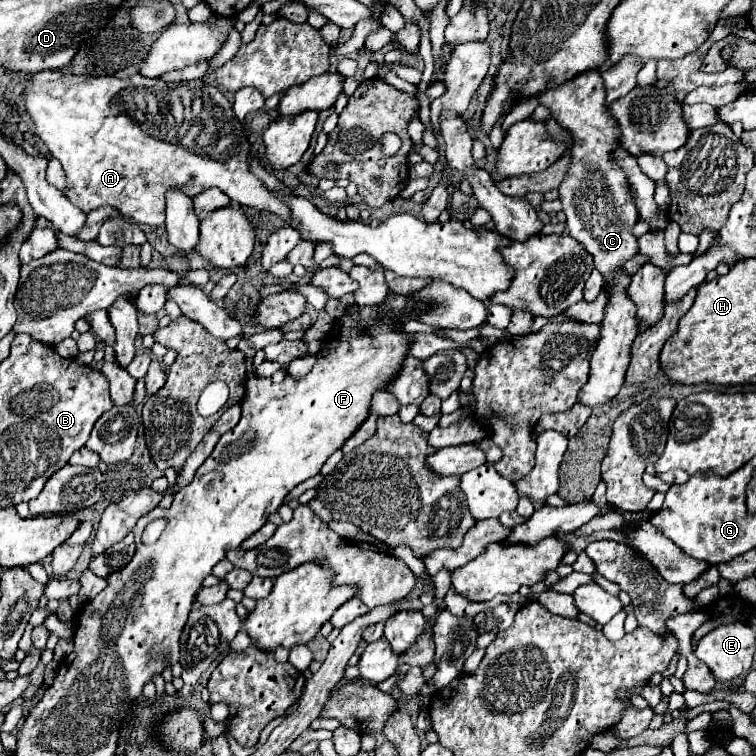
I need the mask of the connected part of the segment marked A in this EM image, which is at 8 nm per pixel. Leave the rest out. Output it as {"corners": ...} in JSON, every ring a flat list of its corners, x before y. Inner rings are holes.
{"corners":[[41,71,41,73,35,73,29,81,27,81,27,91,25,91,25,103,27,103,27,109,29,109,29,115,35,123,35,131,37,135,41,137,41,141,45,141,45,145,49,147,51,155,55,159,61,161,63,165,63,171,67,175,67,197,69,201,73,201,73,205,79,205,79,209,83,213,89,213,97,207,103,207,103,205,111,205,115,207,123,217,129,217,133,219,135,223,139,225,151,225,151,227,163,227,165,225,165,193,169,189,181,189,187,197,197,197,197,193,203,193,205,189,211,189,211,187,217,187,221,189,229,199,237,201,239,205,243,207,251,207,251,209,257,209,257,211,267,211,267,213,273,213,277,217,281,217,287,225,295,227,301,237,305,241,313,241,313,243,331,243,333,245,333,253,339,255,339,257,345,257,345,259,353,259,355,255,359,253,367,253,371,255,377,263,381,263,385,269,391,269,395,271,397,275,403,275,403,277,437,277,437,279,443,279,447,283,451,283,453,287,457,289,465,289,469,295,473,295,475,299,479,301,489,301,489,297,493,297,493,293,497,291,505,291,509,289,509,281,513,281,513,269,509,269,509,265,505,265,499,249,501,247,507,247,511,243,511,239,499,235,497,231,473,231,473,229,467,229,461,221,447,221,447,223,423,223,419,219,415,219,413,215,407,215,407,213,399,213,399,215,391,215,385,223,381,223,379,227,371,227,371,225,365,225,361,221,341,221,337,217,329,217,325,213,321,213,309,199,305,197,299,197,299,195,283,195,279,191,271,191,263,185,263,181,251,173,249,169,249,153,251,153,251,145,247,143,245,139,245,133,243,133,243,125,239,123,239,119,235,117,233,113,233,107,231,103,227,101,227,97,221,93,219,87,211,85,211,83,205,83,201,79,195,79,195,81,181,81,181,83,165,83,161,79,145,79,141,75,133,75,133,77,127,77,127,79,117,79,117,77,75,77,75,75,63,75,59,71],[213,125,213,139,199,139,205,131,205,127]]}

